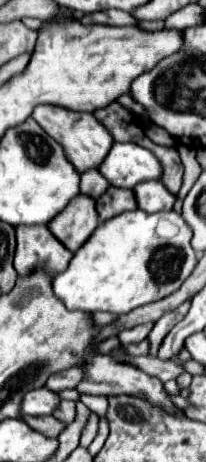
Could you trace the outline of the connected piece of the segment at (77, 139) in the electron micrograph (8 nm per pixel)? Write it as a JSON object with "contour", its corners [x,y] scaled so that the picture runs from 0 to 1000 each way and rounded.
{"contour":[[[175,229],[165,242],[155,242],[155,255],[272,303],[301,312],[330,346],[369,359],[379,372],[408,372],[408,368],[447,368],[447,364],[476,364],[515,333],[534,329],[544,312],[553,312],[553,299],[544,290],[485,273],[485,264],[456,255],[447,242],[350,242],[350,238],[301,238],[282,229]]]}

